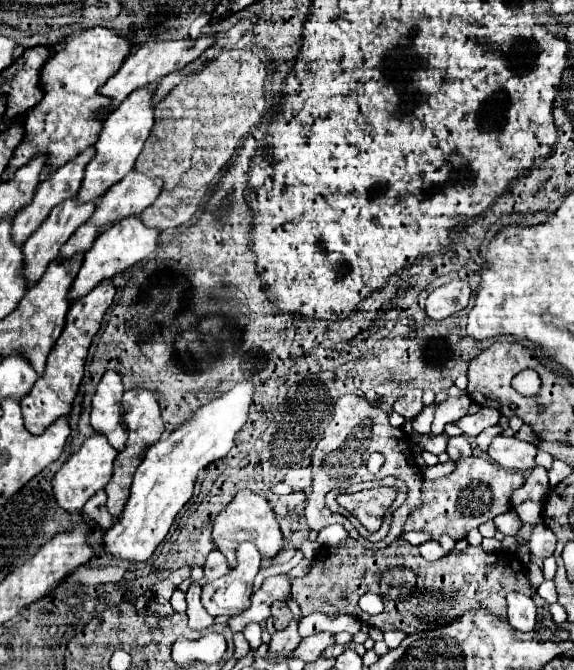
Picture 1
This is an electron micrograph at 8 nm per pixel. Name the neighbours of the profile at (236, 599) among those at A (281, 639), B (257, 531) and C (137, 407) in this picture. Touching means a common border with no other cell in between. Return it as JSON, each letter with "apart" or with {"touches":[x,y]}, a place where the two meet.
{"A":"apart","B":{"touches":[239,545]},"C":"apart"}

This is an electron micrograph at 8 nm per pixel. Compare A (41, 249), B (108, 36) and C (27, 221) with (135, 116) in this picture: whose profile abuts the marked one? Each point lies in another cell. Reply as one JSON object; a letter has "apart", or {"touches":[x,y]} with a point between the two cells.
{"A":{"touches":[84,203]},"B":{"touches":[98,132]},"C":{"touches":[84,171]}}

